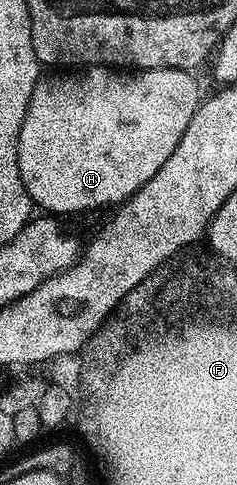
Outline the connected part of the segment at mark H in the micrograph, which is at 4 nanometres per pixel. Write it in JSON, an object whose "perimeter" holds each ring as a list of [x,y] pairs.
{"perimeter":[[[92,66],[79,69],[77,72],[58,72],[55,78],[43,77],[38,87],[32,92],[32,100],[28,104],[28,112],[24,116],[24,124],[20,128],[20,140],[18,141],[18,167],[20,168],[20,180],[24,180],[24,188],[28,192],[31,203],[38,206],[39,211],[50,216],[63,216],[62,214],[82,214],[85,210],[98,210],[101,206],[117,208],[137,192],[160,168],[164,168],[164,160],[176,152],[192,116],[198,110],[200,97],[198,98],[198,82],[195,75],[188,70],[138,70],[137,72],[123,72],[118,68],[104,66]]]}

